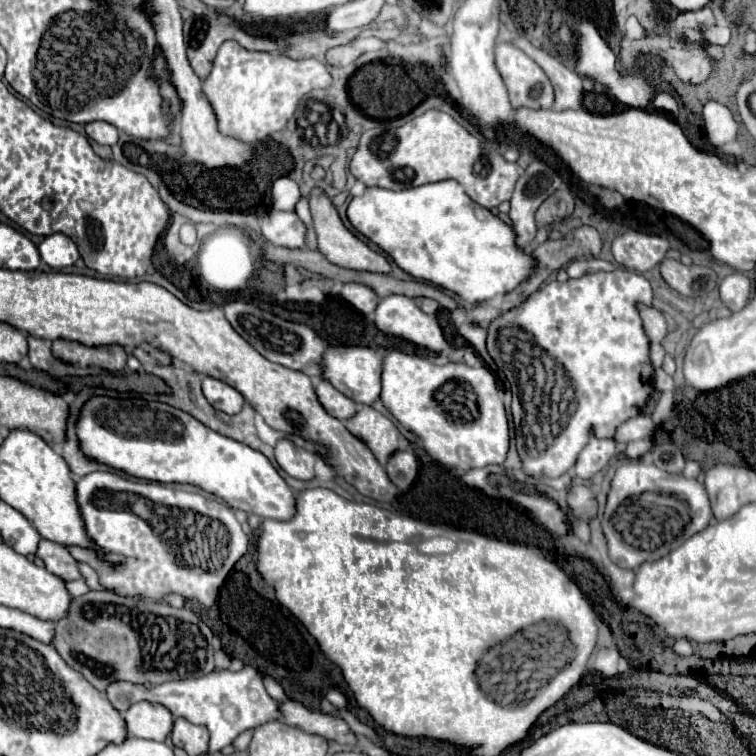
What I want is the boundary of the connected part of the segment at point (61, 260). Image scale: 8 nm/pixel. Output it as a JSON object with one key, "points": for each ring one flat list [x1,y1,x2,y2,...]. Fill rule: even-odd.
{"points":[[65,234,47,236,39,244,39,252,41,252,41,260,51,268,71,266,79,258,75,242,71,238,67,238]]}

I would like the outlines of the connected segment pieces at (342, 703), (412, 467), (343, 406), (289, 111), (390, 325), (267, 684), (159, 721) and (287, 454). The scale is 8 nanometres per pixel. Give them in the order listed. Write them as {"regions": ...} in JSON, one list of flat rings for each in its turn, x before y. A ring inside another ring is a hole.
{"regions":[[[334,688,329,689,324,696,331,704,335,704,337,708,342,710,348,709,348,703,347,700,345,700,345,696,339,692,339,690,336,690]],[[405,450,405,452,395,452,391,458,389,458,389,464,387,464,387,474,391,478,391,482,399,488,399,490,409,490,409,486,413,484,415,476,417,476,417,458,415,458,415,452,413,450]],[[315,380,315,390,317,390,317,396,319,396,319,402,323,404,323,408,339,418,339,420,347,420,347,418,353,418,355,412,357,412,357,406,351,398,347,398,345,394,341,394,339,390,335,390,331,386,331,382,327,380]],[[227,40,217,52,209,78,203,82,203,92,215,110,221,134,239,138,239,142,257,142,283,130,305,94,329,86,331,74,315,58,293,60,275,52,251,52,239,42]],[[393,294,383,298,375,312,375,326,385,334,405,338,433,352,441,352,447,346,437,318,419,310,407,296]],[[270,676,263,678,263,684,268,694,275,700,287,700,287,696,281,684]],[[135,702,125,714,125,724,131,736,165,740,173,730,173,716,165,706,155,702]],[[281,438,275,446,277,464,297,480,313,480,317,454,295,446,289,438]]]}

